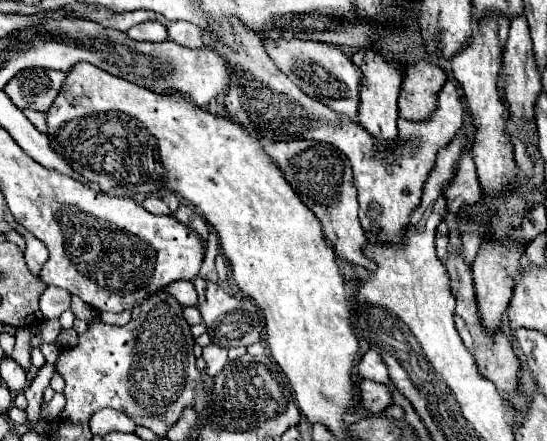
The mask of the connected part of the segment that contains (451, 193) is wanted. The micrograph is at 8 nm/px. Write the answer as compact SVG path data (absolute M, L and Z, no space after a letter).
M463 152L461 164L457 168L457 178L445 190L445 198L447 198L447 206L449 206L449 216L457 214L461 210L463 202L475 204L475 202L483 200L483 196L485 196L485 192L481 190L481 182L477 178L475 162L473 162L469 152Z

